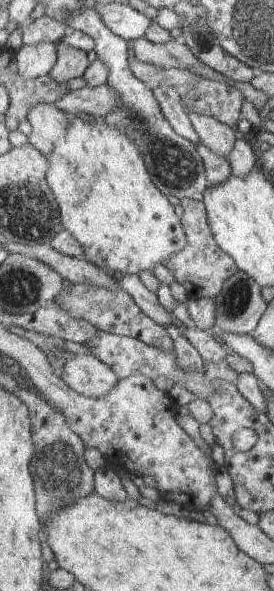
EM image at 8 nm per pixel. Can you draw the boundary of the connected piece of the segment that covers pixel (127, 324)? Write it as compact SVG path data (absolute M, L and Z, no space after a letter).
M73 284L70 289L61 293L56 302L58 305L64 305L64 309L70 311L76 319L86 319L106 334L131 336L144 341L147 345L158 347L162 351L174 351L174 341L165 327L146 315L130 293L119 286L115 289L106 289L106 287L94 287L94 285Z

